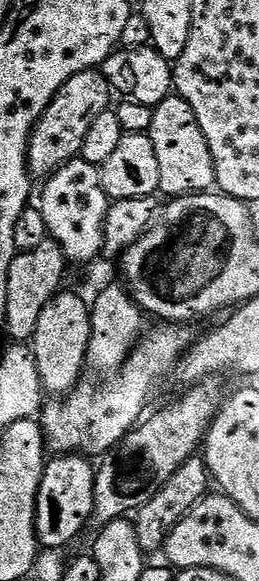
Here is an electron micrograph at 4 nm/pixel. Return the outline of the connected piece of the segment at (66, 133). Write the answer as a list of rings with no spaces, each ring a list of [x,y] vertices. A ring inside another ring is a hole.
[[[90,68],[81,74],[73,74],[61,90],[49,102],[47,109],[35,124],[27,143],[27,170],[35,178],[46,178],[70,160],[76,159],[82,153],[85,134],[89,125],[97,119],[97,114],[108,111],[112,107],[111,84],[103,76],[99,68]]]

